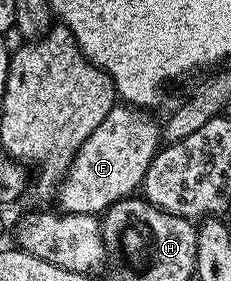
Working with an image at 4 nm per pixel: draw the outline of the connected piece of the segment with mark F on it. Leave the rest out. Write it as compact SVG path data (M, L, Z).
M114 105L111 113L103 117L99 129L95 129L95 133L91 133L91 137L87 137L87 141L83 141L83 145L75 153L69 172L56 188L55 196L57 195L57 203L61 206L58 208L62 212L100 216L108 207L121 199L130 198L140 188L151 161L163 143L162 124L156 123L149 114L148 110L132 105Z

